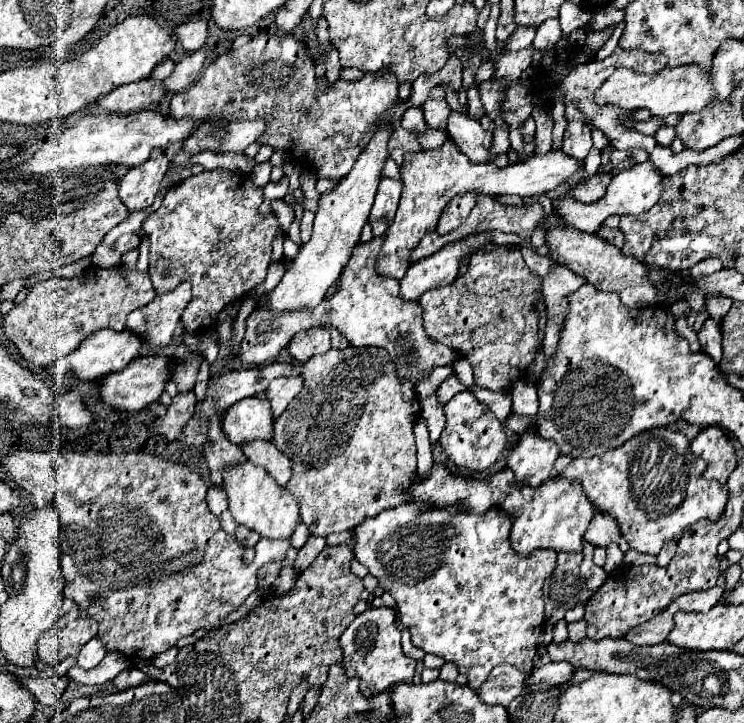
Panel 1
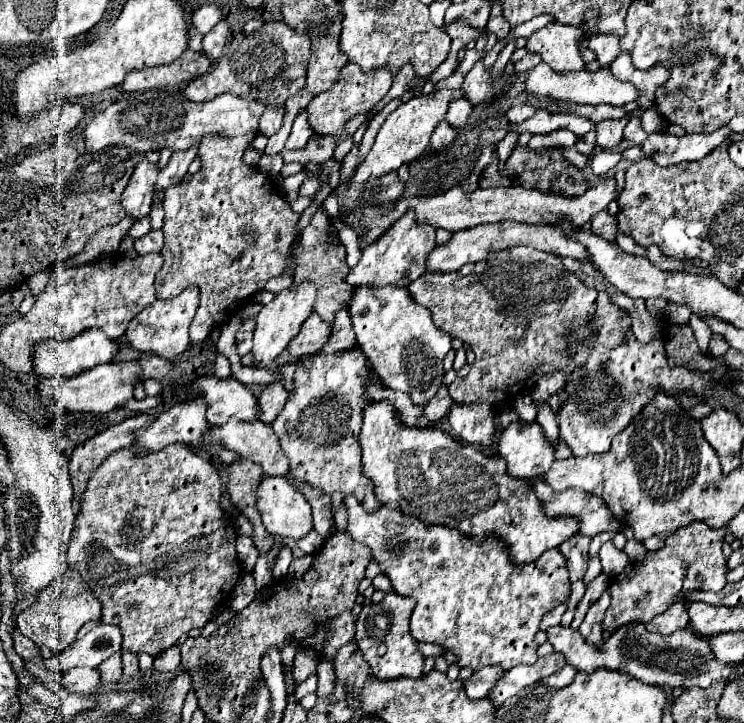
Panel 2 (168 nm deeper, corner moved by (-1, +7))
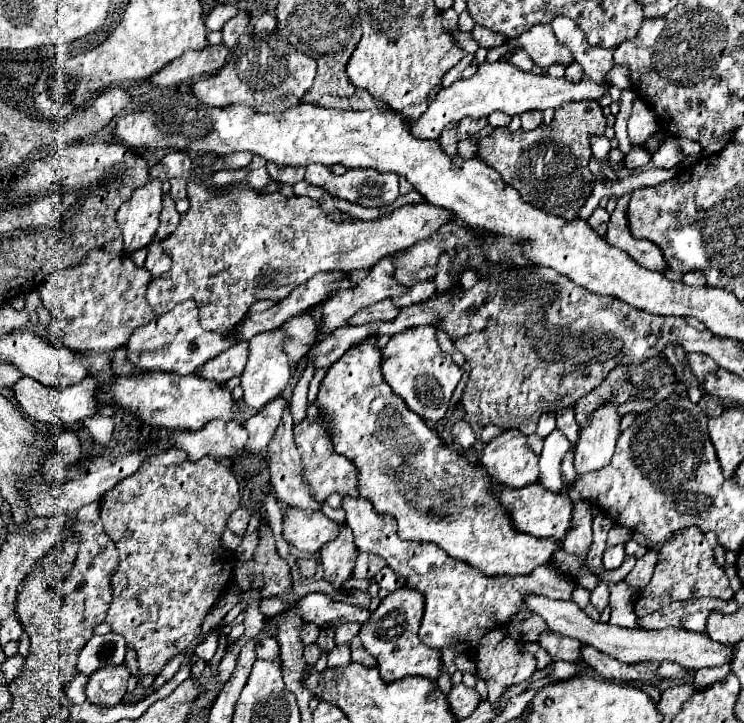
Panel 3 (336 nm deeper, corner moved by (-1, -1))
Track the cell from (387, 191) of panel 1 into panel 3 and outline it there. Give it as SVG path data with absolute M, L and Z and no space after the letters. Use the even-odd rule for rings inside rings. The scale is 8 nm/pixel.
M309 166L305 180L325 188L331 196L367 208L391 206L399 196L399 176L379 174L377 170L347 170L345 174L335 176L327 166Z

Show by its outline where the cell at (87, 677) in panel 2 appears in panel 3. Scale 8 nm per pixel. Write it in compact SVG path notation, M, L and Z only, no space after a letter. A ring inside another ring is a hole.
M125 664L105 666L91 674L87 684L87 700L99 706L117 706L125 692L131 672Z

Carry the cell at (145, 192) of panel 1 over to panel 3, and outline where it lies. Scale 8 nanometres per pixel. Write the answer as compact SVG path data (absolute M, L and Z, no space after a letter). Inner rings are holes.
M149 180L143 188L133 192L127 204L119 208L117 226L121 228L125 254L133 254L153 242L159 228L161 198L161 182Z

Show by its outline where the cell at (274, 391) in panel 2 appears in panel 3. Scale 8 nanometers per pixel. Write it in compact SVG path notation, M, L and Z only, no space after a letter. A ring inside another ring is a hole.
M277 398L275 402L269 402L267 406L263 406L255 416L251 416L243 424L243 428L247 428L249 432L249 440L245 448L249 454L259 454L271 442L285 406L287 406L287 400Z

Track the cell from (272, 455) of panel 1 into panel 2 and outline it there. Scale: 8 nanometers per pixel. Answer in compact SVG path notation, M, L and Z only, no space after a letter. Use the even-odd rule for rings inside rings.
M261 420L253 424L227 422L227 426L215 426L211 430L211 442L219 442L245 458L251 458L267 474L287 476L289 472L289 460L279 446L279 438L273 428Z

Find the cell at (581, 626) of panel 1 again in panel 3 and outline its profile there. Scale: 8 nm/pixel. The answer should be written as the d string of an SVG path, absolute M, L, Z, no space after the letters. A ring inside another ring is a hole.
M599 582L599 586L591 592L591 604L597 608L597 610L605 610L607 604L609 604L609 588L605 582Z

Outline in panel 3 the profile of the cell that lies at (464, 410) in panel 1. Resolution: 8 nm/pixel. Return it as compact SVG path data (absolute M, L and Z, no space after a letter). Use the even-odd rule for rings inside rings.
M459 420L459 422L453 426L451 436L453 436L453 440L455 440L459 446L463 446L463 448L471 448L471 446L475 444L475 432L473 432L473 428L471 428L467 422L463 422L463 420Z

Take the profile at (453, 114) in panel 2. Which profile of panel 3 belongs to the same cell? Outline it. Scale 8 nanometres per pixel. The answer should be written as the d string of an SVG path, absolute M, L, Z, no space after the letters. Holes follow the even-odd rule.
M463 118L459 122L459 140L465 140L465 138L471 138L475 136L483 126L487 126L487 118Z

